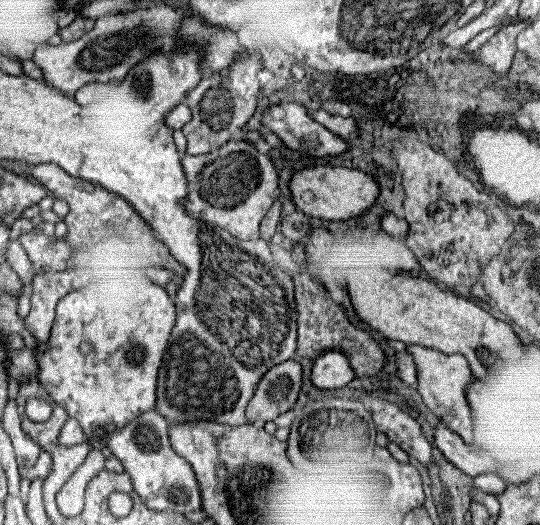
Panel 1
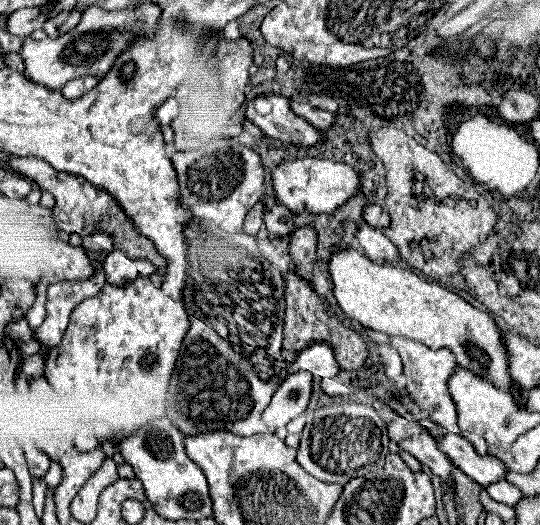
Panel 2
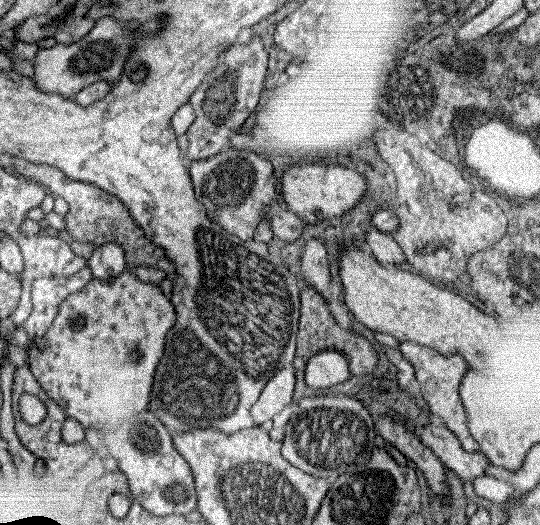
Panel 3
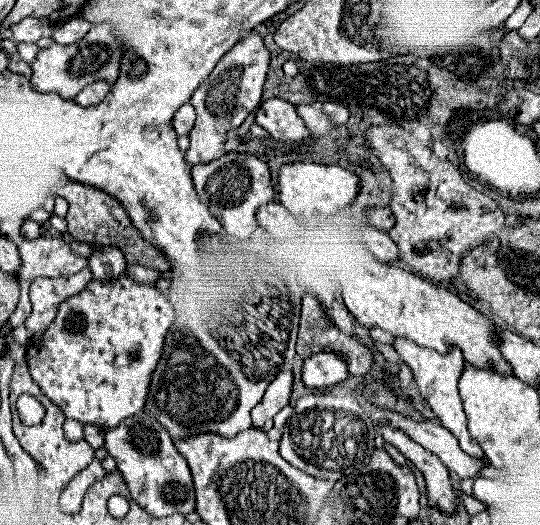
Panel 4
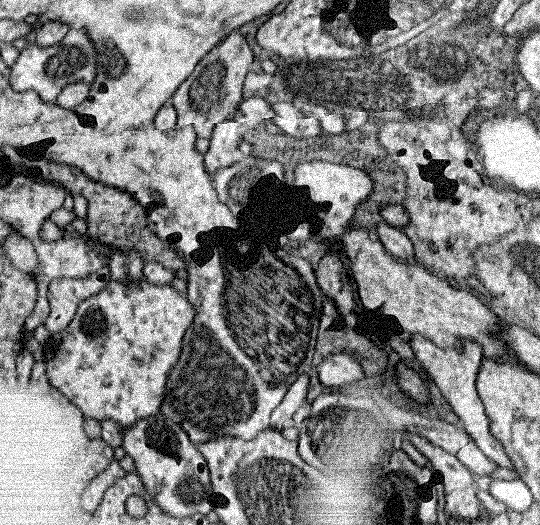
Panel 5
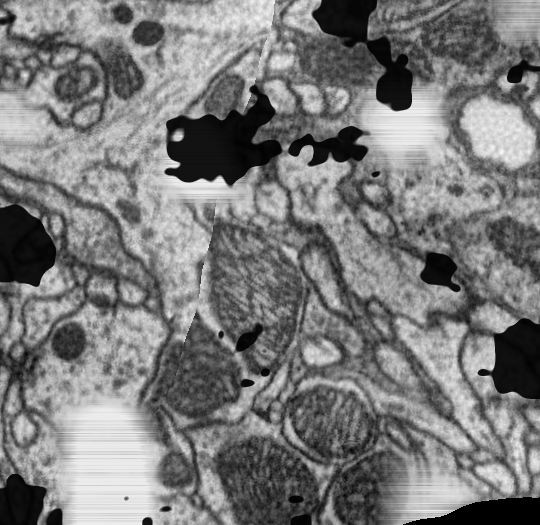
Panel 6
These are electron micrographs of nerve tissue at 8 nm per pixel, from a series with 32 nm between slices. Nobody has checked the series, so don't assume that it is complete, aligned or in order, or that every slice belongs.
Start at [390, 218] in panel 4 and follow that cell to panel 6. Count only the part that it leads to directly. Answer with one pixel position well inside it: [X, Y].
[376, 194]

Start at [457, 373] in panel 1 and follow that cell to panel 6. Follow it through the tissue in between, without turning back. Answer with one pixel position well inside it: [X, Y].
[437, 348]

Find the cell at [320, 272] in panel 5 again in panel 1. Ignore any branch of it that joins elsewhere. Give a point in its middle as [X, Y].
[320, 242]

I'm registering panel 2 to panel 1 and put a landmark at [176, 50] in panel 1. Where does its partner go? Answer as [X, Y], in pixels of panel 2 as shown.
[163, 43]

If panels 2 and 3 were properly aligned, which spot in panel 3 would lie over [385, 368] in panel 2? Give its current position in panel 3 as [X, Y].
[398, 375]

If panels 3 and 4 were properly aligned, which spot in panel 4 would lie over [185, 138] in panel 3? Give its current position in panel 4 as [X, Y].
[185, 138]

